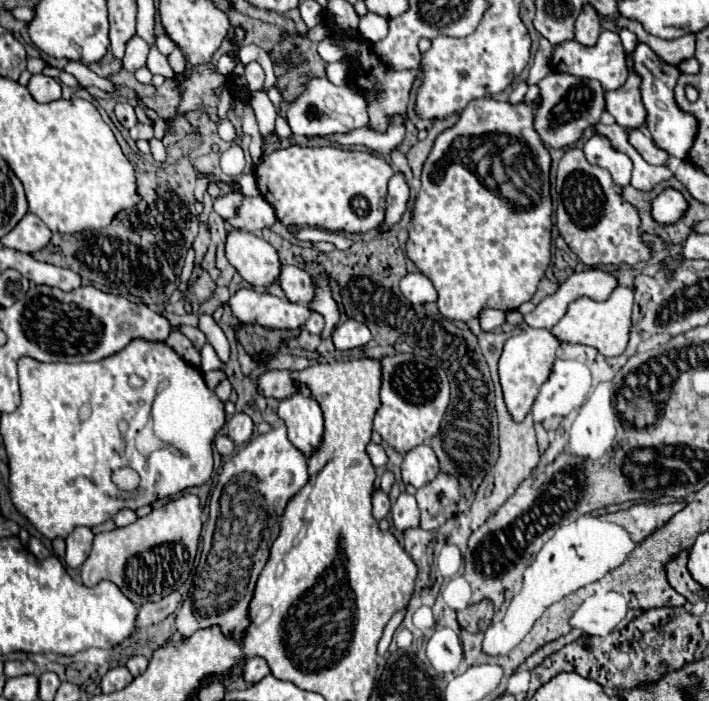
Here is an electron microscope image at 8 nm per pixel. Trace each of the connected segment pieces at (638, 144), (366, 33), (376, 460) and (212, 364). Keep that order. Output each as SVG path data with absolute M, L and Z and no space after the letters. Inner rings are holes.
M628 129L630 135L630 143L638 149L638 153L652 165L668 165L668 153L664 149L660 149L652 137L644 135L640 129Z
M366 13L360 17L360 35L368 39L370 43L376 43L388 35L388 19L376 15L376 13Z
M368 443L366 453L368 453L368 457L370 457L370 461L372 461L374 467L384 467L386 461L388 461L388 457L386 457L382 445L378 445L378 443Z
M206 343L204 347L202 347L202 351L200 351L200 355L202 355L202 371L204 373L208 373L208 371L212 371L212 369L220 369L222 367L222 361L218 359L218 355L216 355L216 351L212 349L212 345L210 343Z

